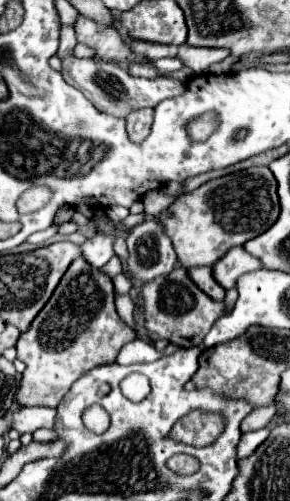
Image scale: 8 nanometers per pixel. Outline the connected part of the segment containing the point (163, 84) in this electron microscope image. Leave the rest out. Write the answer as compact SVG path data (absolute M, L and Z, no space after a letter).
M63 26L61 28L61 42L59 42L59 50L57 56L63 64L61 74L65 78L67 84L79 88L85 98L101 112L105 114L113 114L119 118L125 118L127 112L137 110L139 106L157 106L161 100L171 98L171 96L179 96L185 92L185 84L173 78L135 78L129 76L127 70L123 70L119 64L115 62L107 62L107 64L95 64L95 60L91 58L75 58L73 56L73 48L75 48L77 40L75 40L75 30L71 26Z

